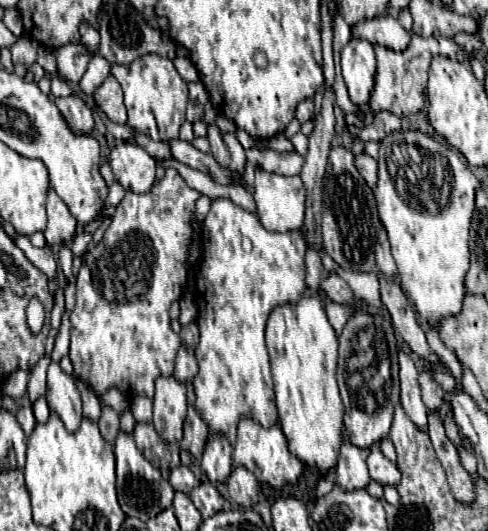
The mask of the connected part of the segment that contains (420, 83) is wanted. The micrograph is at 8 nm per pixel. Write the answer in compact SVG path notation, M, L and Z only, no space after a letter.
M415 34L405 52L395 52L377 44L375 54L377 54L377 76L375 76L371 102L369 102L371 112L375 114L379 110L389 110L397 116L407 116L425 108L425 88L427 88L428 72L433 55L447 56L459 62L469 60L469 54L463 52L461 47L455 46L453 39L447 40L447 38L434 36L423 38Z

